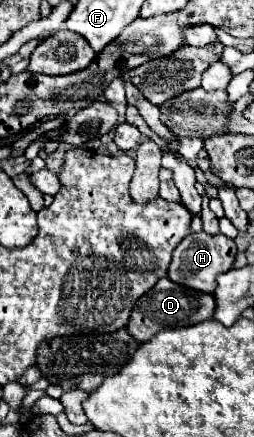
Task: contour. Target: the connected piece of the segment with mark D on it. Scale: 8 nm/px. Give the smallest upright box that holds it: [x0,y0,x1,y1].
[127,277,215,343]

